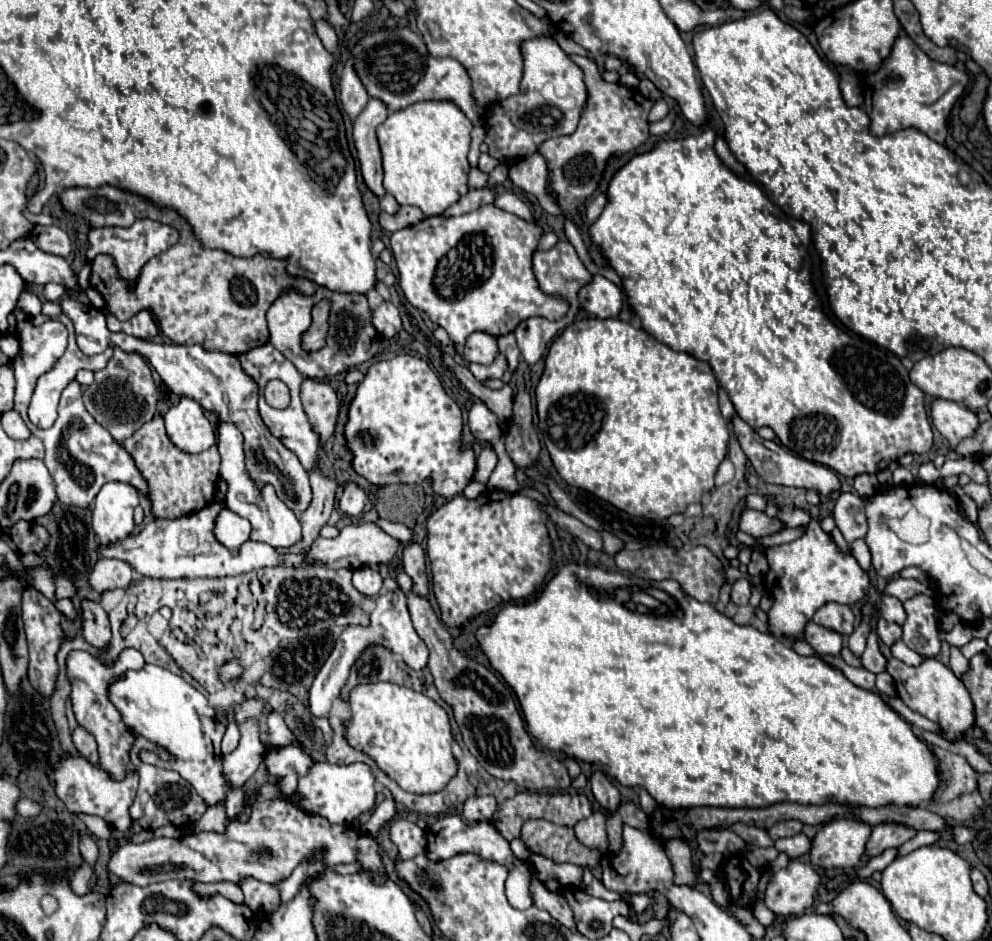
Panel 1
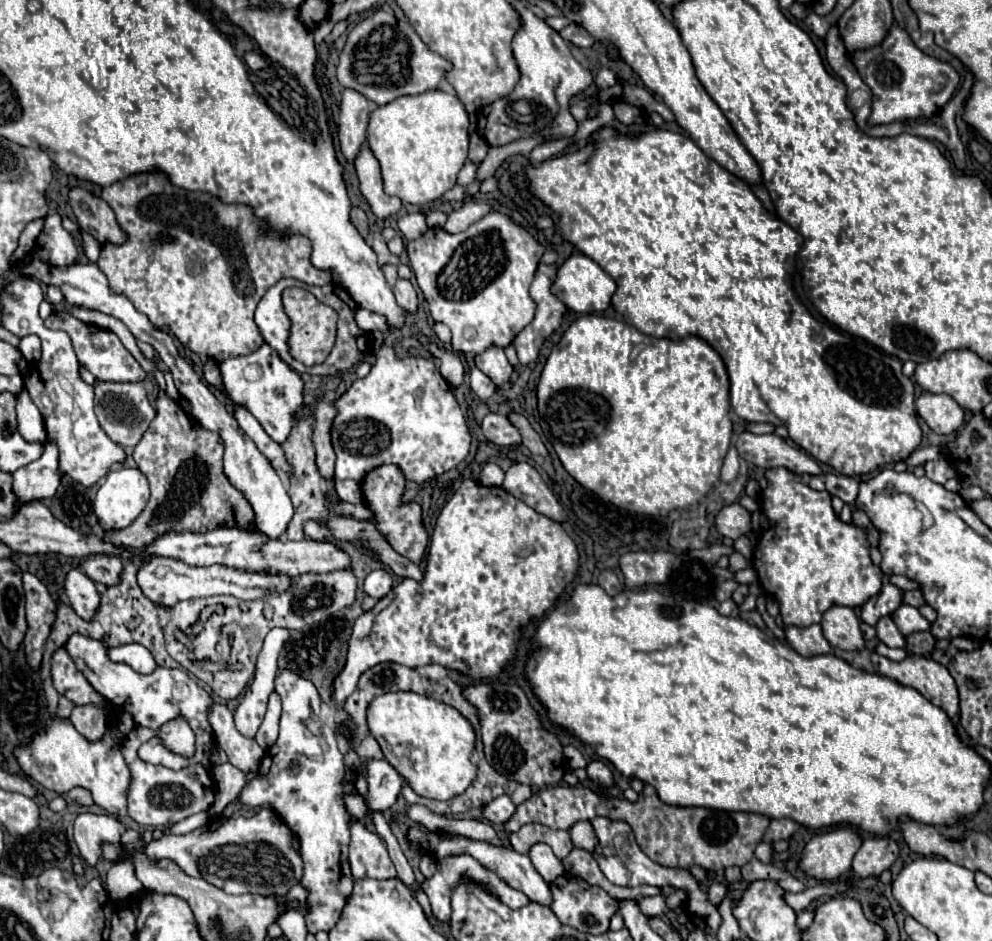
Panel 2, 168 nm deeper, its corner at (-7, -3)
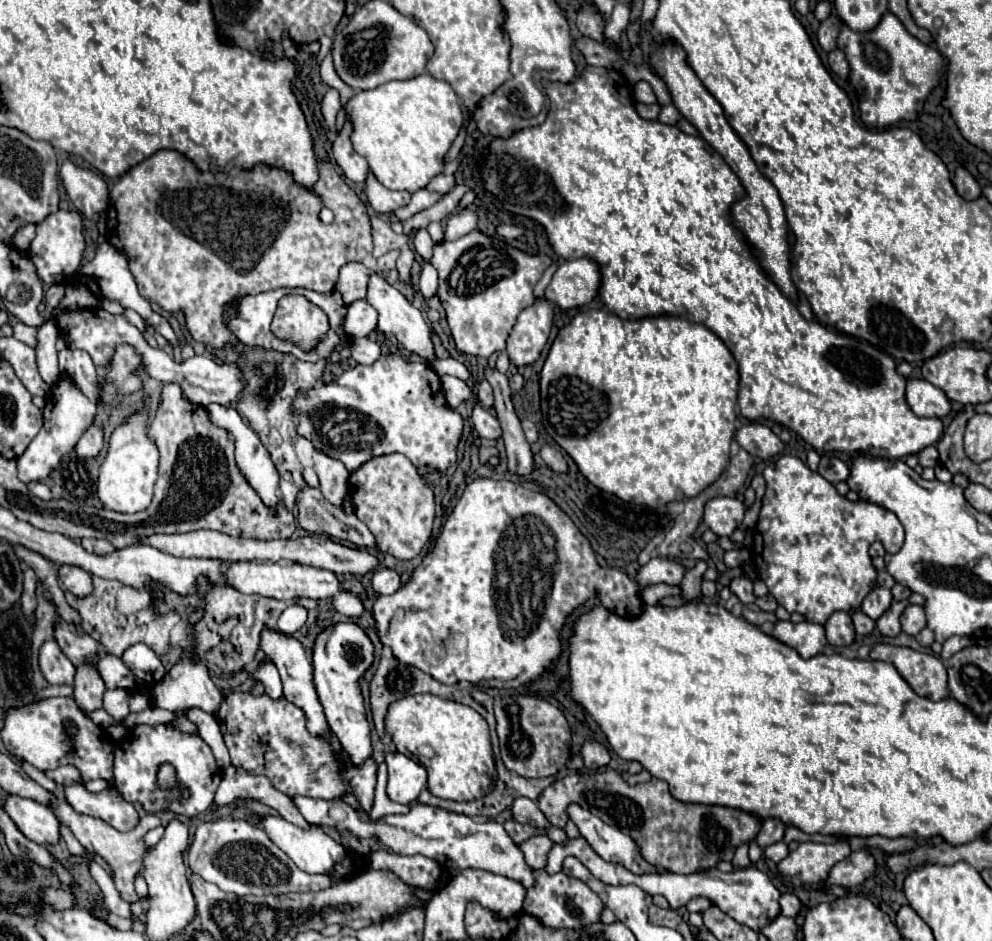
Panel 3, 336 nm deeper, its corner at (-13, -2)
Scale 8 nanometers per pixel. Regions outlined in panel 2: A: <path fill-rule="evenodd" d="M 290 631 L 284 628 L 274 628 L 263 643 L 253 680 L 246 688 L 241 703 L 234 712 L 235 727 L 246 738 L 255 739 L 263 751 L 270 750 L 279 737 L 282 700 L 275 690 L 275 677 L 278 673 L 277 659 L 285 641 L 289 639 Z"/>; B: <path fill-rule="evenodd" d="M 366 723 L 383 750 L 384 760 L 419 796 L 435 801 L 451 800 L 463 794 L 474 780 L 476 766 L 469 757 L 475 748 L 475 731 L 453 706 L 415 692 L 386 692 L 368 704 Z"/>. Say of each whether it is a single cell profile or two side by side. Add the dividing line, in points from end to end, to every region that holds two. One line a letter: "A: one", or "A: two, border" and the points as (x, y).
A: two, border (273, 690), (267, 701), (264, 718), (254, 735), (255, 738)
B: one

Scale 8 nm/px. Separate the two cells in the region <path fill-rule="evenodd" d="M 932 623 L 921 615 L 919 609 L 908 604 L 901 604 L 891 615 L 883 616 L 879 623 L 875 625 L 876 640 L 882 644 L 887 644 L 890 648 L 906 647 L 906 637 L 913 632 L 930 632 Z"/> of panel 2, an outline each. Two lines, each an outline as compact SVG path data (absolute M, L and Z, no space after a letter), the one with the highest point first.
M901 604L895 612L891 613L897 628L906 637L913 632L930 632L932 623L921 615L919 609L908 604Z
M891 615L880 618L874 629L876 630L877 642L887 644L890 648L906 647L906 636L899 631L895 621L891 619Z

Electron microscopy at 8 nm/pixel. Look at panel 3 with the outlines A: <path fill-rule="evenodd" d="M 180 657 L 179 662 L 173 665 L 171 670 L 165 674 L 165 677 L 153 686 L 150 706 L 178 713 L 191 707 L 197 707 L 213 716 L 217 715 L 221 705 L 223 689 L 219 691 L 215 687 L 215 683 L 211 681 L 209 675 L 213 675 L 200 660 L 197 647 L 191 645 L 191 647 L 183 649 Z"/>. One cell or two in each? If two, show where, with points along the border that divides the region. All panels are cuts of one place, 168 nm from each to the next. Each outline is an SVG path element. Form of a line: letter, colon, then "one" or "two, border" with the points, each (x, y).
A: one

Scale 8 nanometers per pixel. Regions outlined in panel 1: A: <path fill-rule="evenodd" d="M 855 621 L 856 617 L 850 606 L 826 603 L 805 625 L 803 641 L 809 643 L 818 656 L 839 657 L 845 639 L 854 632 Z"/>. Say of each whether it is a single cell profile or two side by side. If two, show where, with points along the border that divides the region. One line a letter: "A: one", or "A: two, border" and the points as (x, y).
A: two, border (810, 620), (835, 630), (844, 639)

